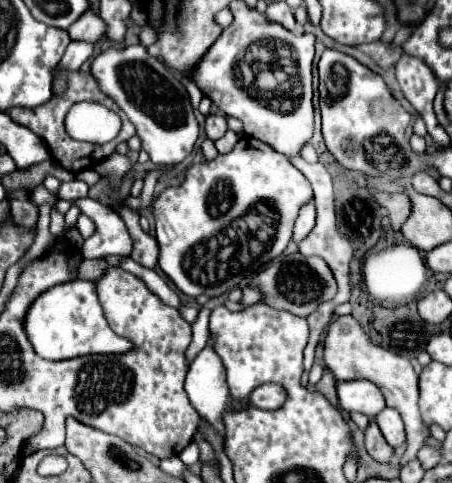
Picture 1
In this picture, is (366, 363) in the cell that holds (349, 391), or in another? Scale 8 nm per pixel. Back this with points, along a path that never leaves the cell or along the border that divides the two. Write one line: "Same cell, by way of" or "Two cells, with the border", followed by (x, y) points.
Two cells, with the border (340, 381), (364, 379), (370, 380), (370, 382), (374, 382), (374, 384), (376, 384), (376, 386), (382, 391), (387, 407)

